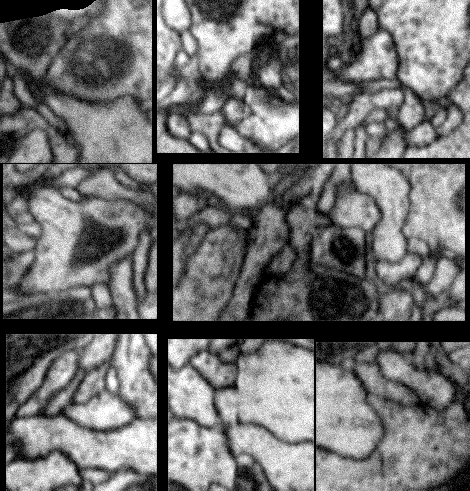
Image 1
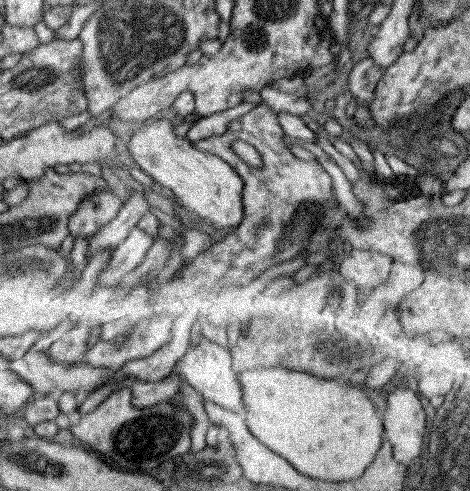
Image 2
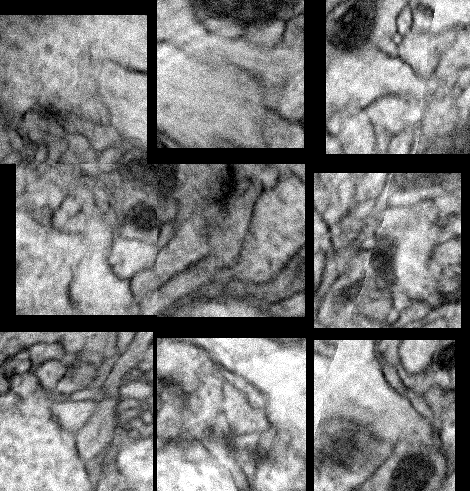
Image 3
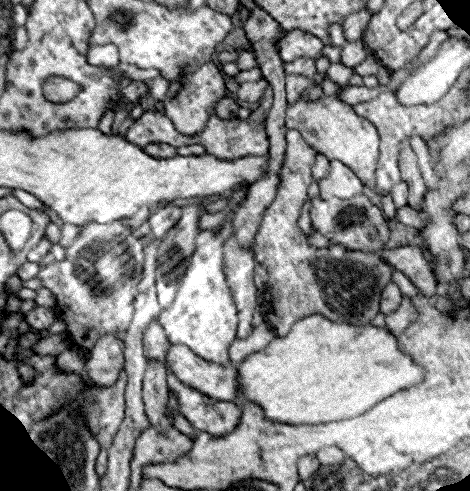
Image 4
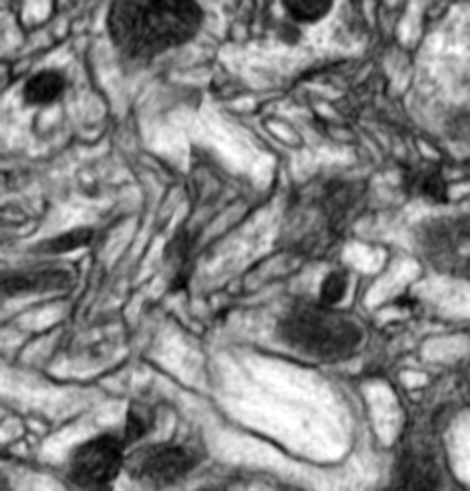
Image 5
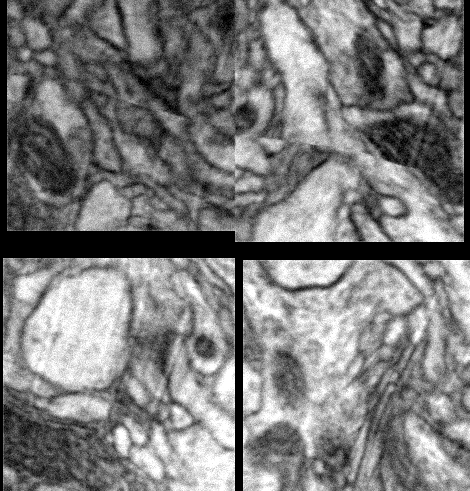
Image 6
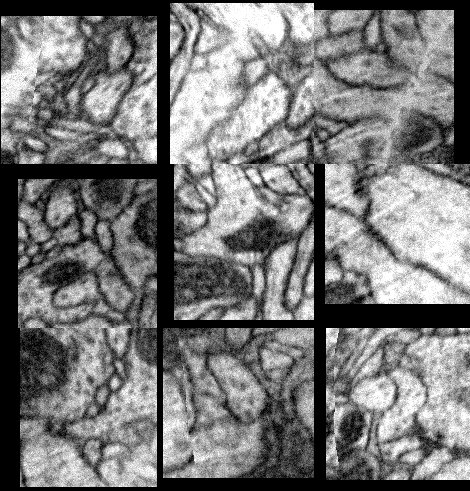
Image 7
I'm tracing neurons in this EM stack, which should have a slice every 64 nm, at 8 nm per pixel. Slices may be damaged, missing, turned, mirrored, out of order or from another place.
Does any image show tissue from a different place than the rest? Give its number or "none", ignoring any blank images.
none

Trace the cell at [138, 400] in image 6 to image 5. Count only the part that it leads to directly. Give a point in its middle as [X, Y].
[354, 367]

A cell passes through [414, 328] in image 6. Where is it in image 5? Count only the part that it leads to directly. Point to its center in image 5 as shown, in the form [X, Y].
[318, 83]

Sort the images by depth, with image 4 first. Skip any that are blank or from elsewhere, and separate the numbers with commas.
4, 3, 1, 7, 5, 2, 6

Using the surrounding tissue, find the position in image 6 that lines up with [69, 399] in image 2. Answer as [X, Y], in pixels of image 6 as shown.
[48, 59]

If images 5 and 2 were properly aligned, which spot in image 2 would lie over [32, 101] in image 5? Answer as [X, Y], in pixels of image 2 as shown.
[15, 90]

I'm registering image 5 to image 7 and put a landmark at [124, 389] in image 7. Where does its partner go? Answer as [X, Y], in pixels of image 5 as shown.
[268, 40]

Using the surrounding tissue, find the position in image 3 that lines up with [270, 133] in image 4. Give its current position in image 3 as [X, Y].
[146, 346]

